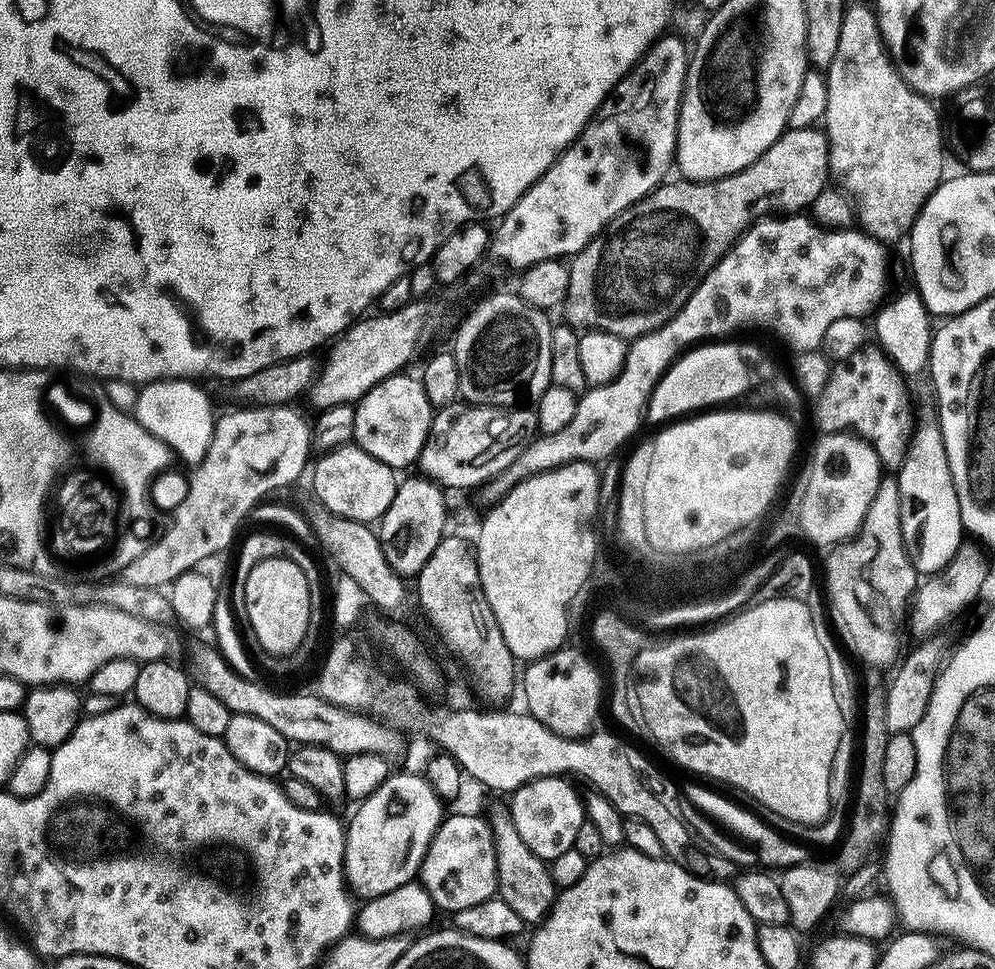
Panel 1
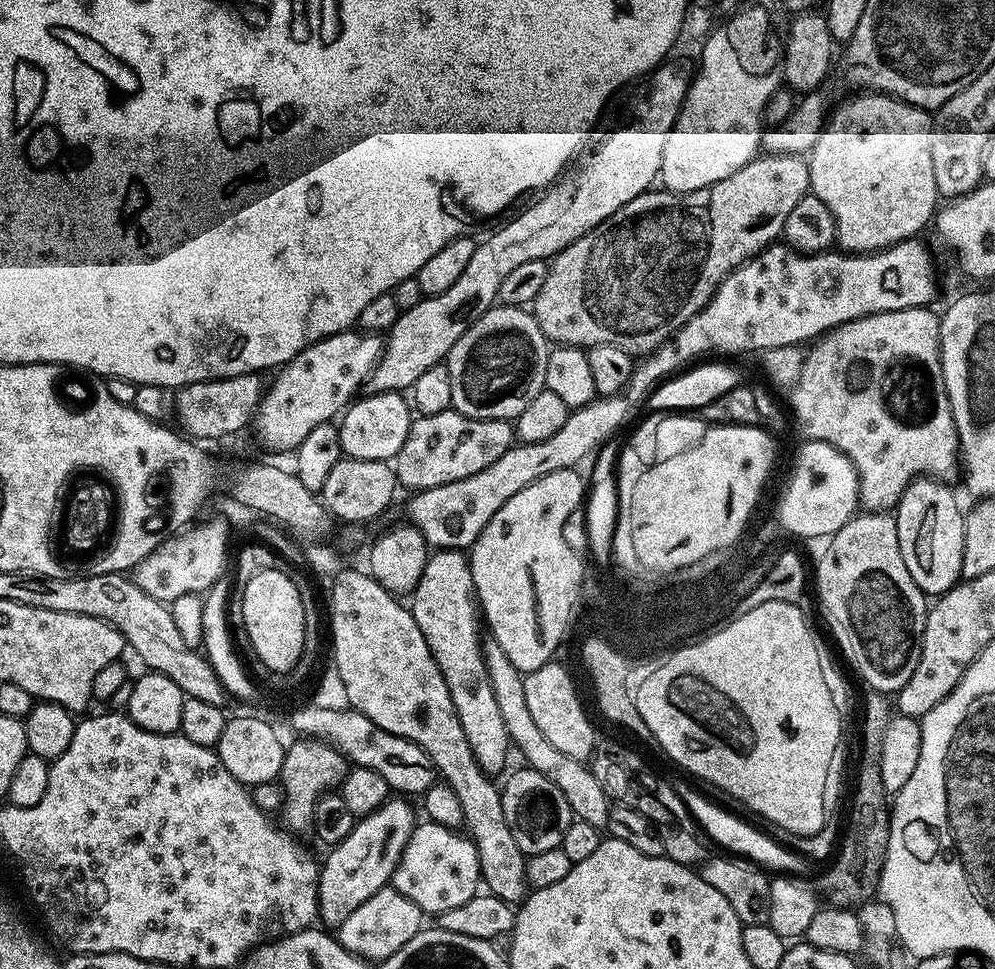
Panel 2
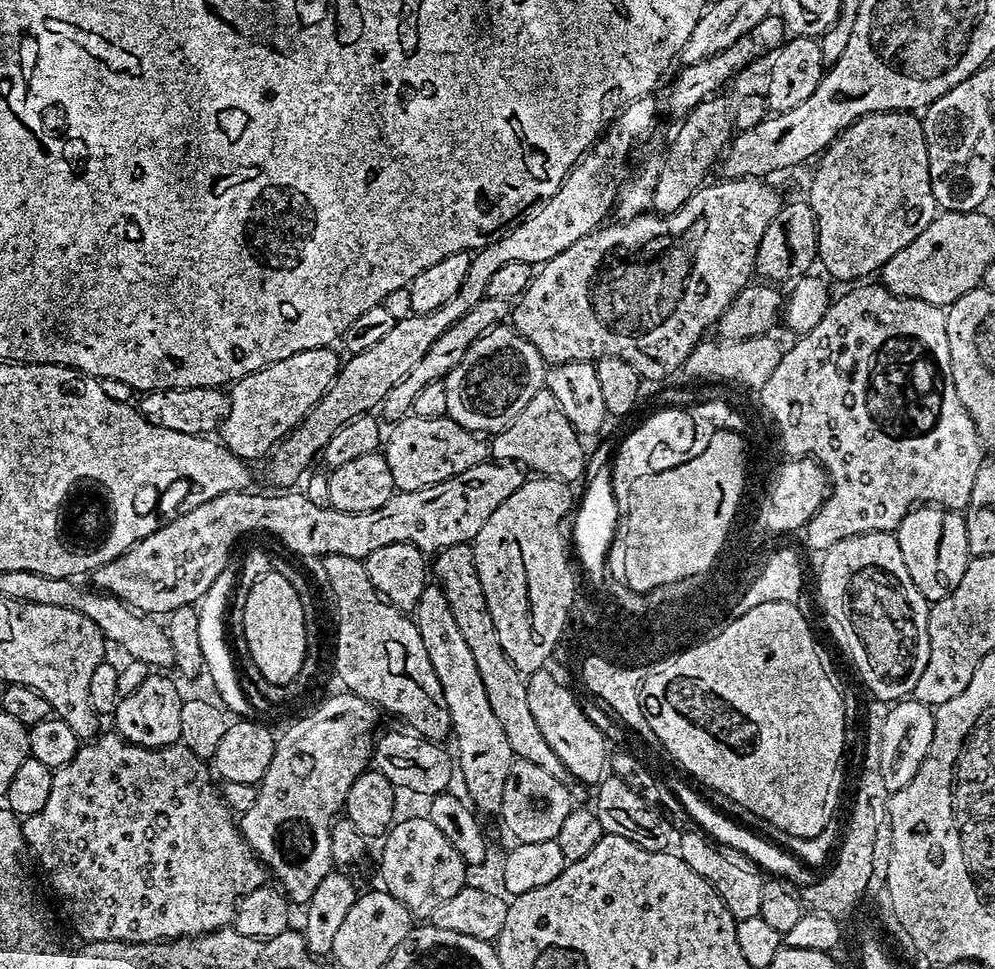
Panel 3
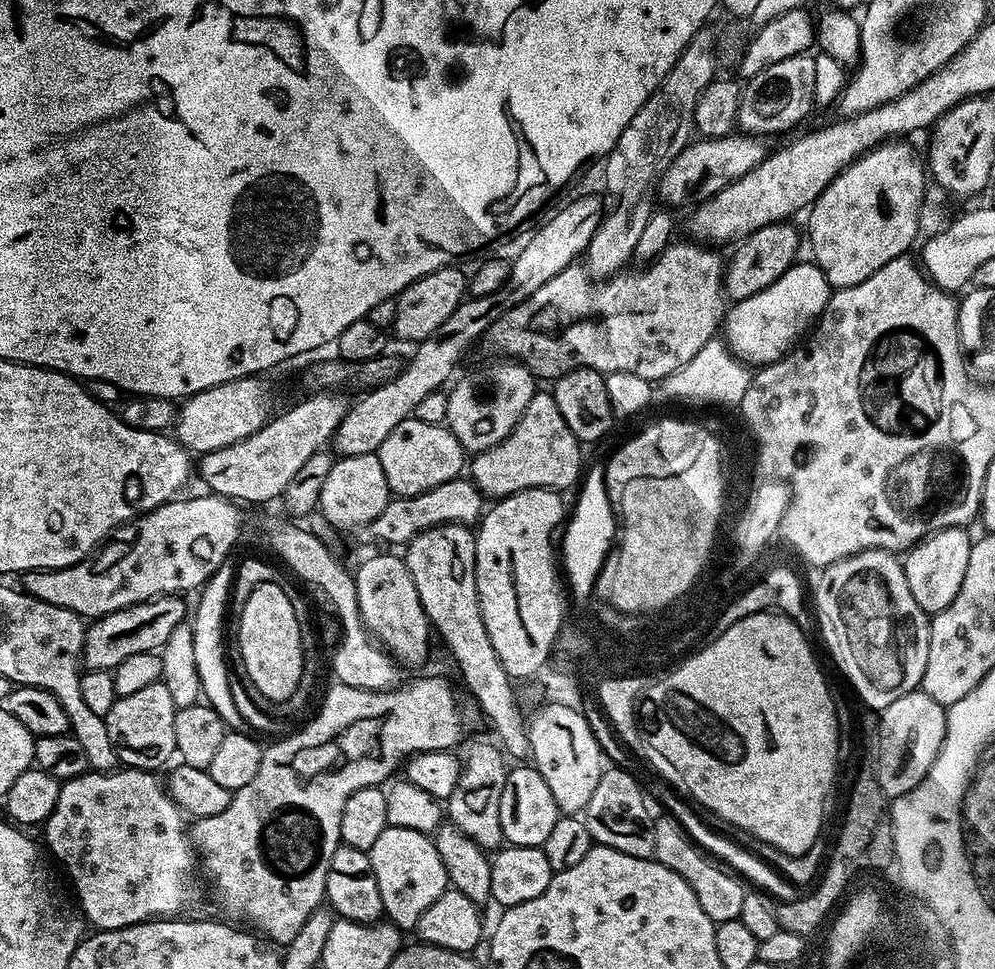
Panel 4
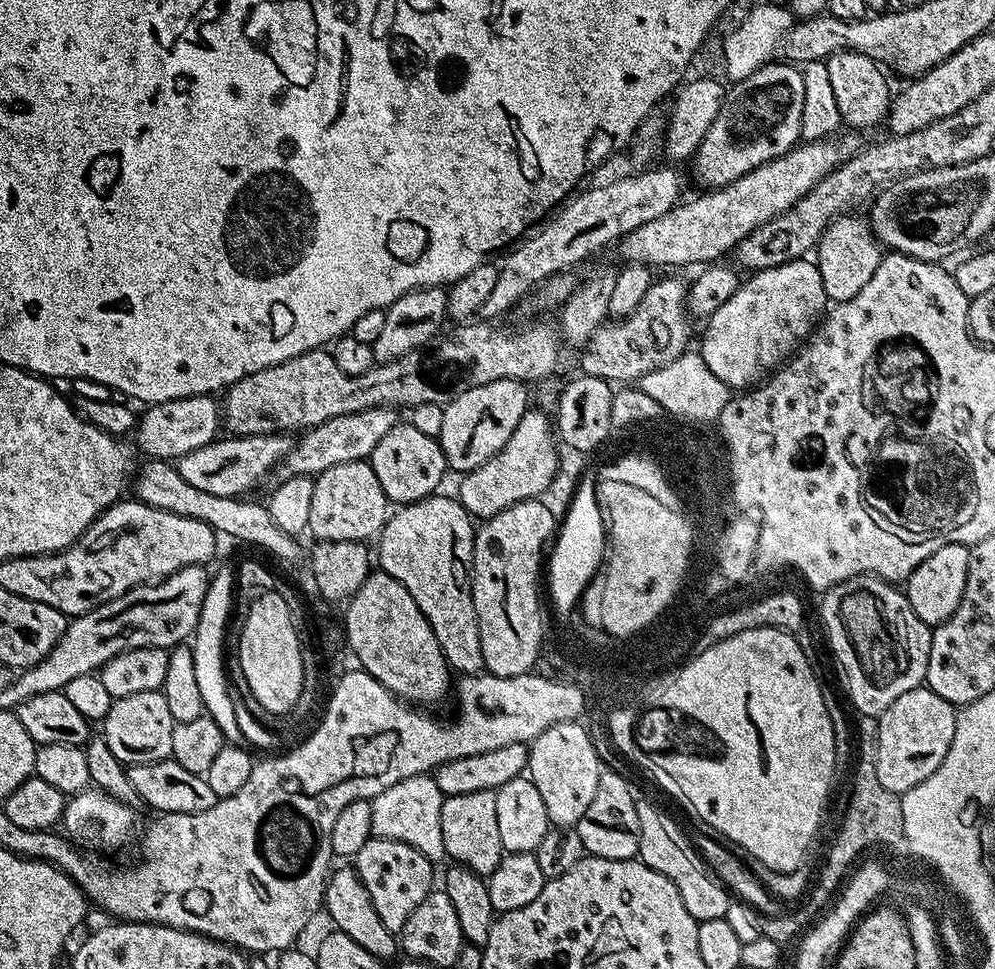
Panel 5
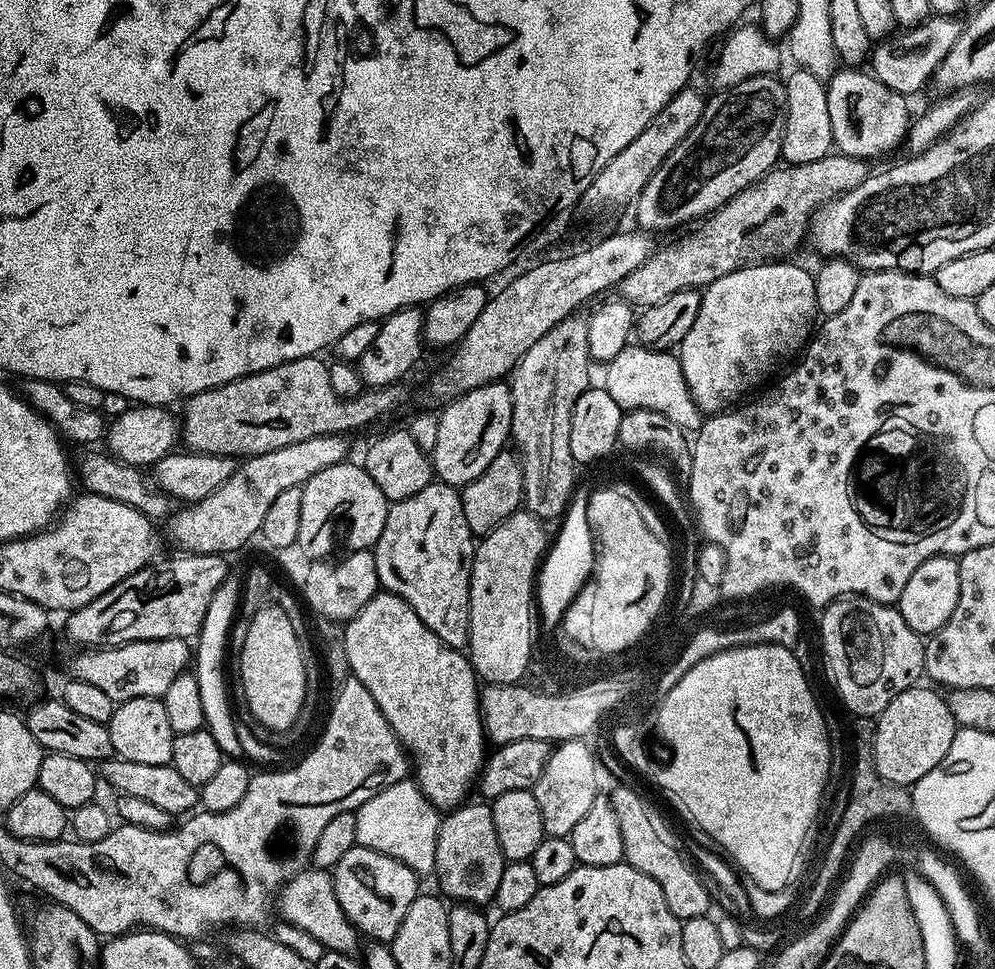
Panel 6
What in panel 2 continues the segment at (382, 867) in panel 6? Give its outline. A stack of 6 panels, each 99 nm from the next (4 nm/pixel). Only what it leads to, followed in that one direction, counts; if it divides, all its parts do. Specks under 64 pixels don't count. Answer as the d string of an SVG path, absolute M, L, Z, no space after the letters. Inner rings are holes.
M425 819L412 829L410 838L406 842L406 850L402 850L402 858L394 870L390 884L398 890L398 894L410 898L410 902L414 902L414 906L418 906L425 914L431 914L431 912L439 914L446 910L454 910L454 906L462 906L462 902L470 902L470 898L474 898L481 891L478 850L472 839L463 831L447 828L430 819Z

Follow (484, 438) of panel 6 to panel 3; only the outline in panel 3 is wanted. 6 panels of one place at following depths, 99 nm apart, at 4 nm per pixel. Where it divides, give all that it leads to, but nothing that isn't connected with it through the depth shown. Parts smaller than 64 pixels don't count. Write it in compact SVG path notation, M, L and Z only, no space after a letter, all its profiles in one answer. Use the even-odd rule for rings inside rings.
M511 326L483 332L462 354L462 362L445 376L446 410L458 426L477 434L495 434L518 418L518 413L546 384L546 362L522 333Z

